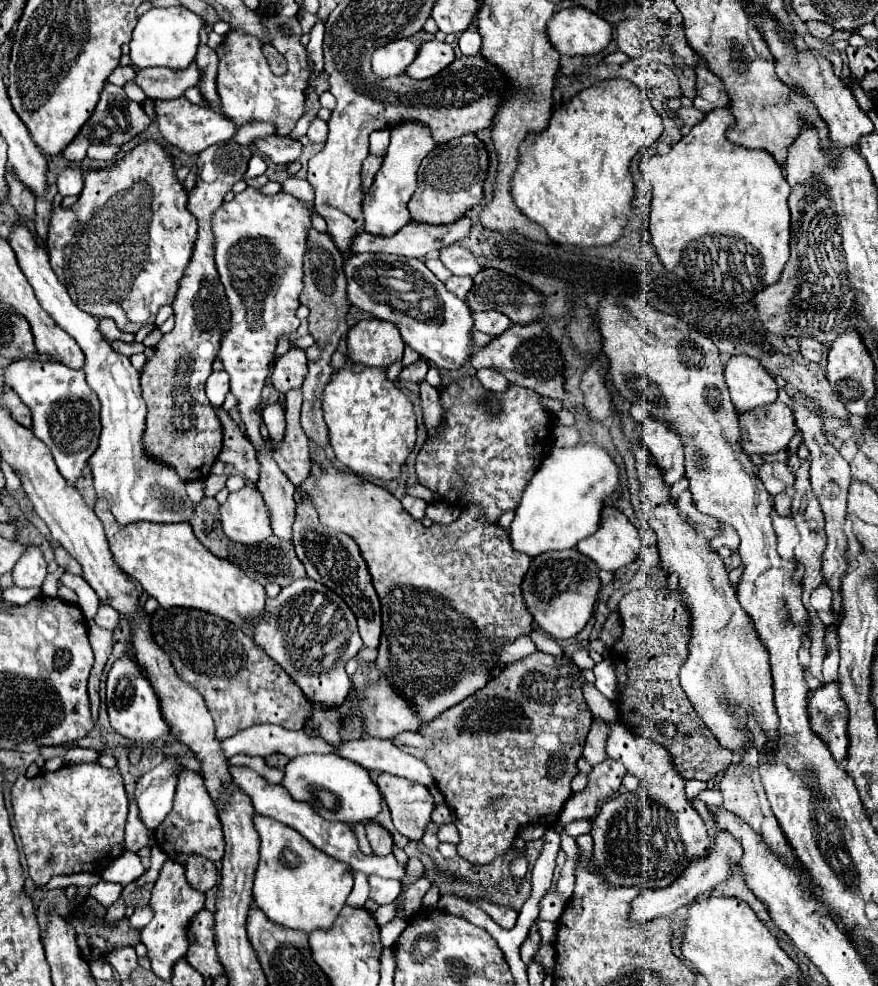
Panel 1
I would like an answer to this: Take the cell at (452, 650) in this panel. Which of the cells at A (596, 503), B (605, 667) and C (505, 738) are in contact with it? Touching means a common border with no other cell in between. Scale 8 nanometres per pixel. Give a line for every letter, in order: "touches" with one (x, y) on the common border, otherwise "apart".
A: touches (517, 549)
B: apart
C: touches (463, 699)

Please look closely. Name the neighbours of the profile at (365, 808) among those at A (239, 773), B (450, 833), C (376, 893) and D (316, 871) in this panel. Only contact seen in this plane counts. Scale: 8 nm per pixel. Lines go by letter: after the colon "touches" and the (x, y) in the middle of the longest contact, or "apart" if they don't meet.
A: touches (312, 807)
B: apart
C: apart
D: apart

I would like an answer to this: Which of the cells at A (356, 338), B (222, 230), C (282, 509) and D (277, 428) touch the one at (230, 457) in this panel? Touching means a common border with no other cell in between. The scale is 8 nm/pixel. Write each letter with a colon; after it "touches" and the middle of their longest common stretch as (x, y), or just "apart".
A: apart
B: touches (251, 445)
C: touches (258, 471)
D: apart

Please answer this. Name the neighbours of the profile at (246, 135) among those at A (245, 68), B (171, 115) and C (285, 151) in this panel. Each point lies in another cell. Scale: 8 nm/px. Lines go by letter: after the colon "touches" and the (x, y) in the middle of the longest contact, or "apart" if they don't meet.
A: touches (262, 121)
B: touches (236, 132)
C: touches (265, 137)

